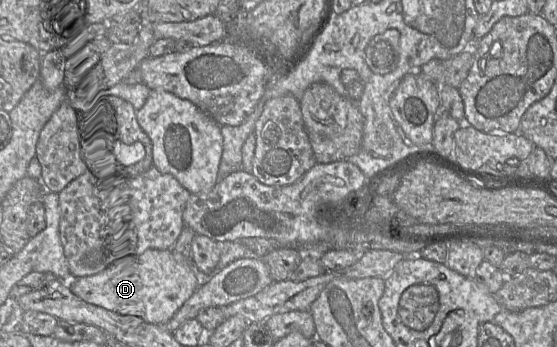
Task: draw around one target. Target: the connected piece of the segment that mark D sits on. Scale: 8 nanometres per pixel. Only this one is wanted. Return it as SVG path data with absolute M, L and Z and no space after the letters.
M149 250L131 258L112 263L100 272L68 283L73 294L87 303L151 324L166 324L201 284L202 276L191 261L182 259L172 250Z

